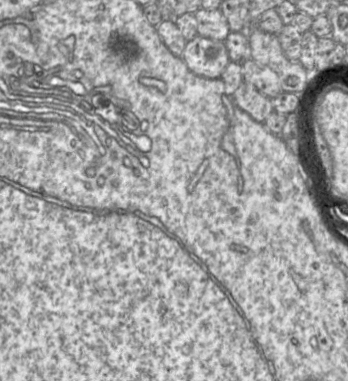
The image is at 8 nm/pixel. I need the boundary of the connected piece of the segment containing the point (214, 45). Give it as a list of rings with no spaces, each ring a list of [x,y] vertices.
[[[199,35],[187,41],[181,58],[194,74],[209,79],[220,78],[230,62],[224,41]]]

